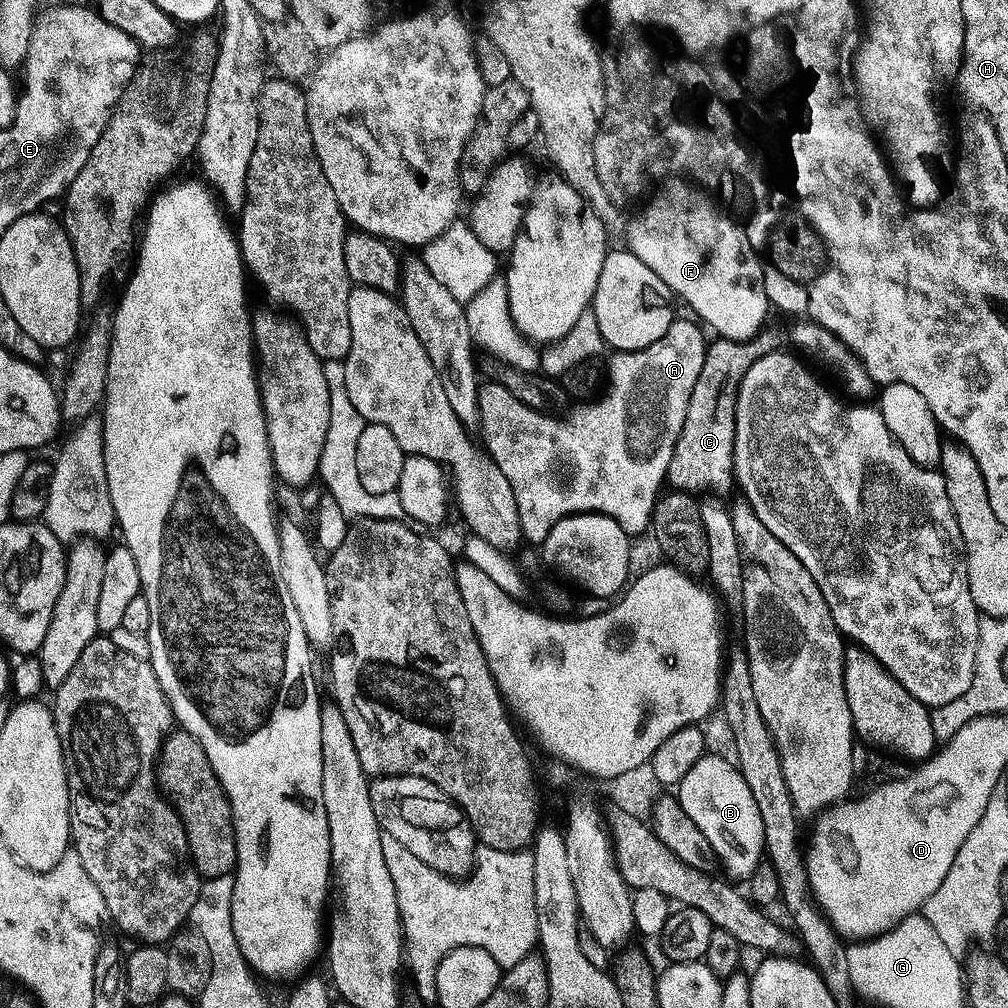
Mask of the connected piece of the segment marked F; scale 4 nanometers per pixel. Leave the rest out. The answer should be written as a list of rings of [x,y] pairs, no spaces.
[[[669,181],[650,208],[629,226],[629,251],[654,270],[669,291],[675,297],[680,296],[721,339],[750,341],[763,331],[768,308],[772,306],[764,286],[765,261],[762,262],[745,230],[734,219],[720,214],[705,193],[687,181],[674,181]]]

